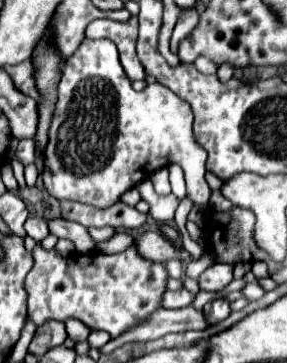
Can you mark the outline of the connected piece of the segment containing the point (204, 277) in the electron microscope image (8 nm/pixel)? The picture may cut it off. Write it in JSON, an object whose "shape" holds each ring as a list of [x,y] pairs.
{"shape":[[[215,262],[199,276],[199,288],[207,292],[221,292],[233,280],[233,264]]]}

